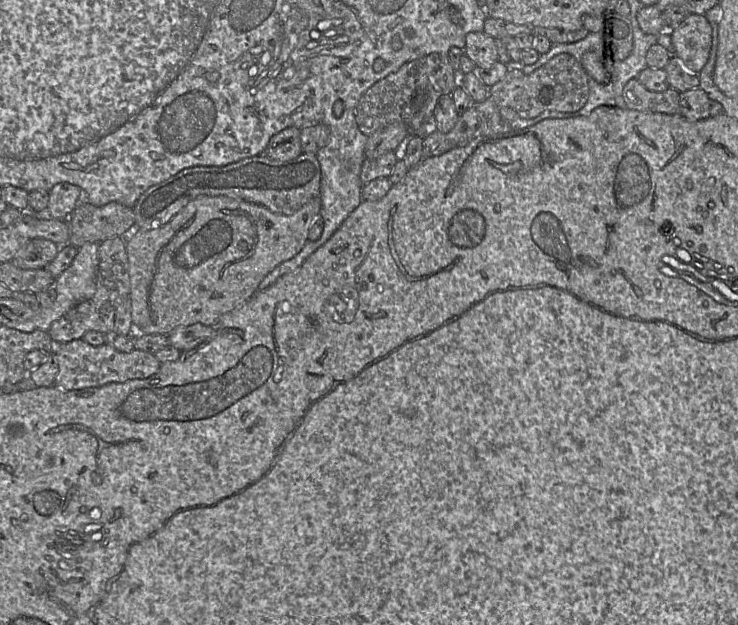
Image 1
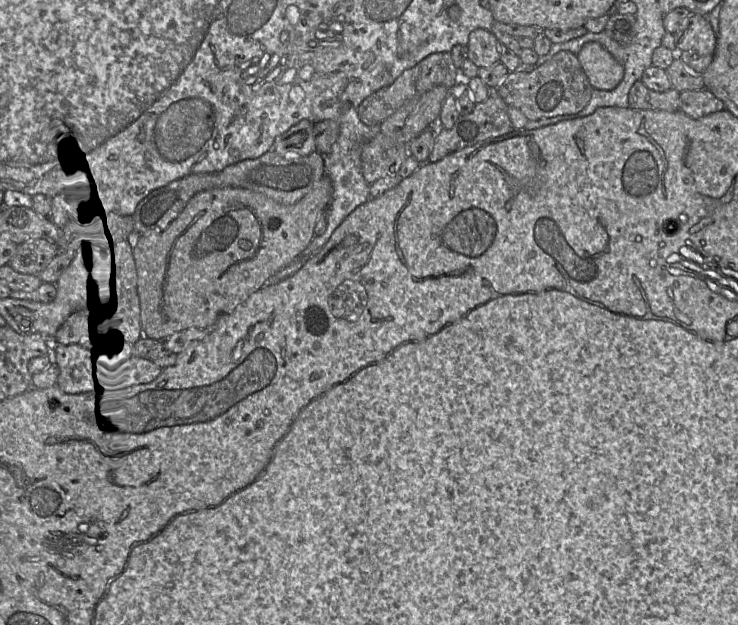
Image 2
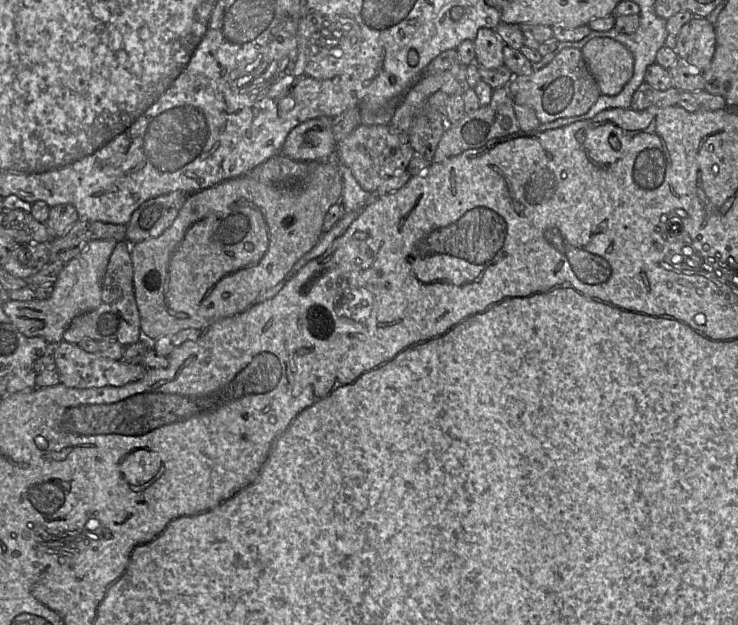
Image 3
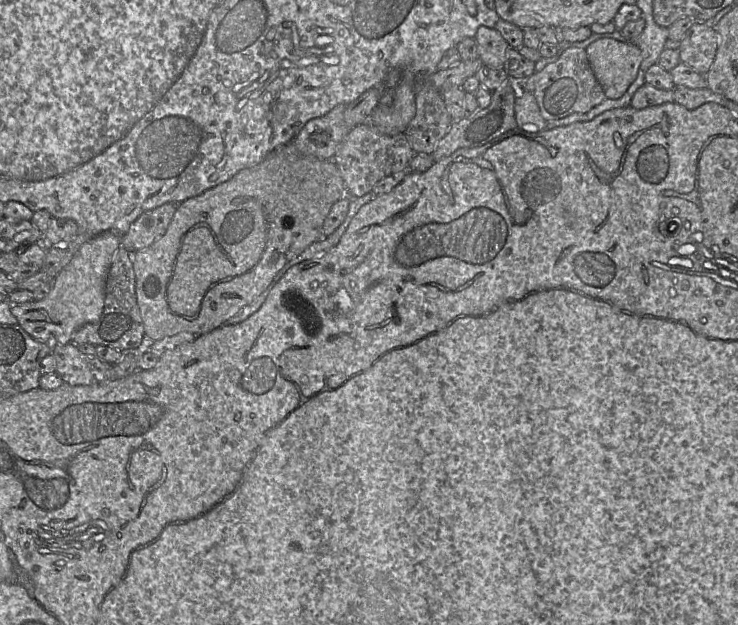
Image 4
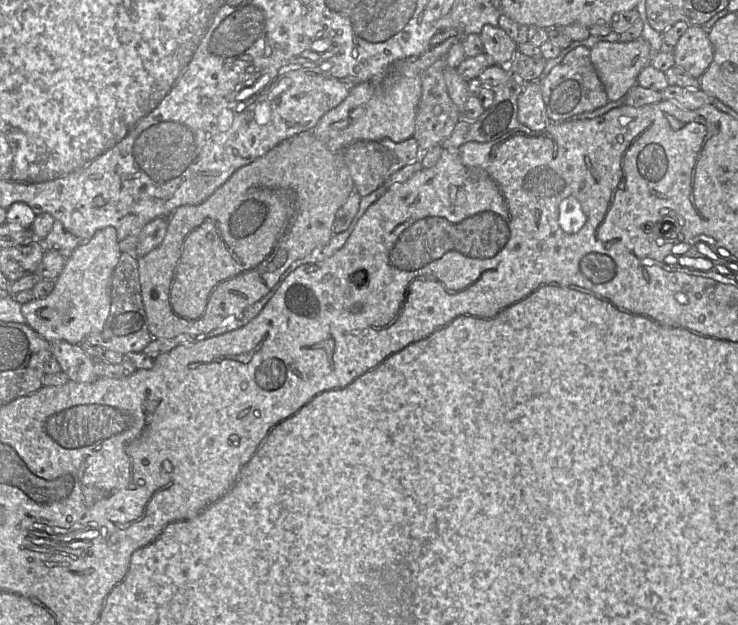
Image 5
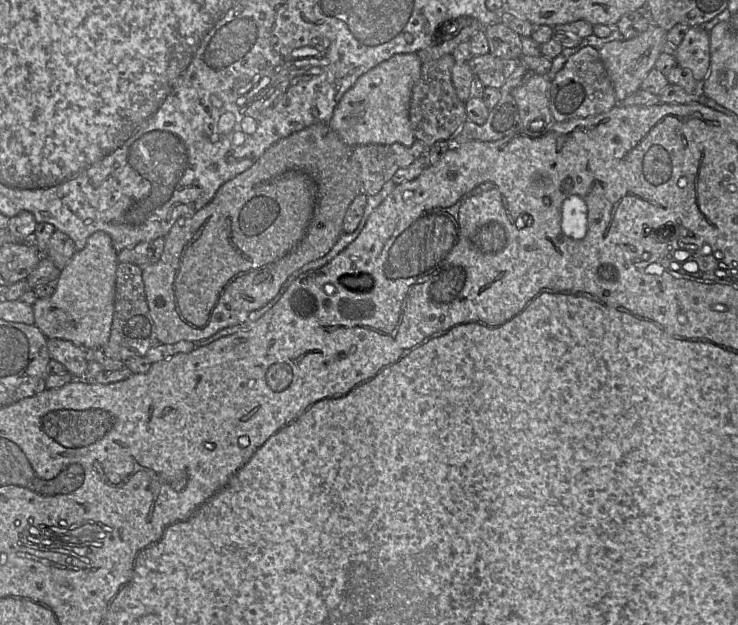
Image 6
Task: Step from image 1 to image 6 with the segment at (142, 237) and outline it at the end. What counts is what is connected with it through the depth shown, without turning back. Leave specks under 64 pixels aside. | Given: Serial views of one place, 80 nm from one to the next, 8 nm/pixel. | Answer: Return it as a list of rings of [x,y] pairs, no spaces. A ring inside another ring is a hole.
[[[328,123],[311,125],[273,144],[249,169],[222,185],[207,205],[190,216],[179,218],[164,236],[165,246],[159,261],[140,267],[158,342],[173,344],[180,340],[199,341],[206,338],[210,342],[249,327],[280,299],[285,284],[290,278],[308,263],[325,256],[343,233],[344,217],[350,204],[359,194],[362,194],[359,168],[352,157],[352,149],[353,147],[347,145],[328,126]]]

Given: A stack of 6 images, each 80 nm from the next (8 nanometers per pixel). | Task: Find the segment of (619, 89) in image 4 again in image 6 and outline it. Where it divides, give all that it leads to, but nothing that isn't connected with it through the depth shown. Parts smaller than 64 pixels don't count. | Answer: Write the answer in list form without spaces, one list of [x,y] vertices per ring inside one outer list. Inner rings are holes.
[[[652,24],[649,29],[633,39],[611,41],[599,48],[600,58],[612,81],[618,103],[641,88],[643,80],[655,67],[659,55],[663,52],[663,47],[667,43],[667,32]]]

